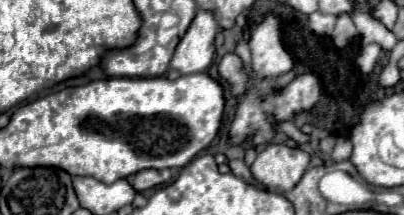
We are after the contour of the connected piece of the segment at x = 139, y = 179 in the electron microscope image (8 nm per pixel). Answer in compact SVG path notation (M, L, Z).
M143 169L133 175L131 185L135 191L145 191L163 185L167 181L171 181L171 169Z

